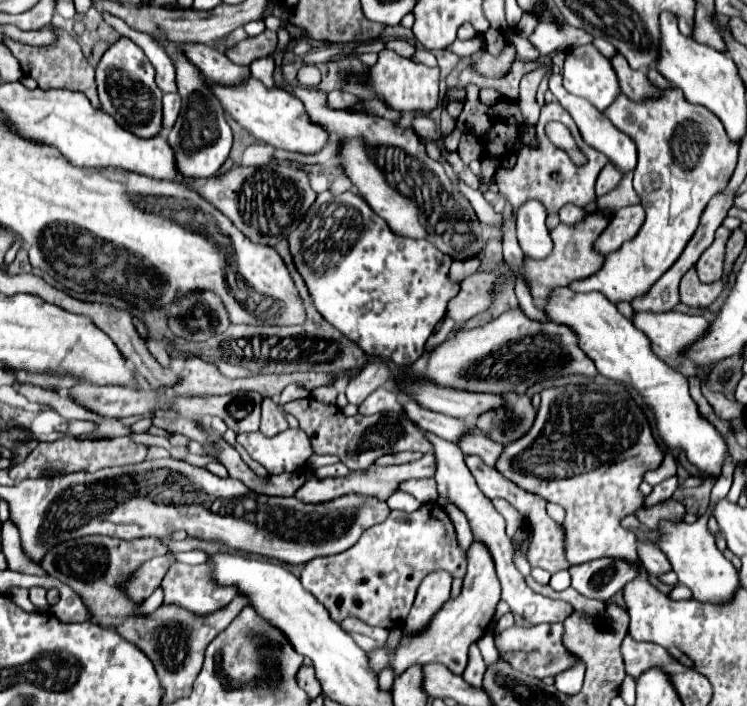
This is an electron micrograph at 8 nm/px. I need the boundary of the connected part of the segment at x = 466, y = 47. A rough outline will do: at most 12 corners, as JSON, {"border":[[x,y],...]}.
{"border":[[484,36],[456,40],[448,50],[458,56],[472,56],[486,44]]}

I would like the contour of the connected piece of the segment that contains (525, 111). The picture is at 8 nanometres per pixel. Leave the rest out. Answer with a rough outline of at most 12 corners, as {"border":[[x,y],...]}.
{"border":[[540,64],[521,79],[518,103],[527,125],[538,122],[541,107],[536,92],[548,70]]}

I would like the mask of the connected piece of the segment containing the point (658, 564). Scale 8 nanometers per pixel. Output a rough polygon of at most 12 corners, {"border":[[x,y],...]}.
{"border":[[638,544],[638,556],[652,576],[672,570],[652,544]]}

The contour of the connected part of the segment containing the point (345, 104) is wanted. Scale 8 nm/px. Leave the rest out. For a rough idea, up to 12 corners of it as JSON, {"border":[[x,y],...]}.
{"border":[[341,90],[328,93],[332,108],[346,109],[359,101],[354,94]]}

